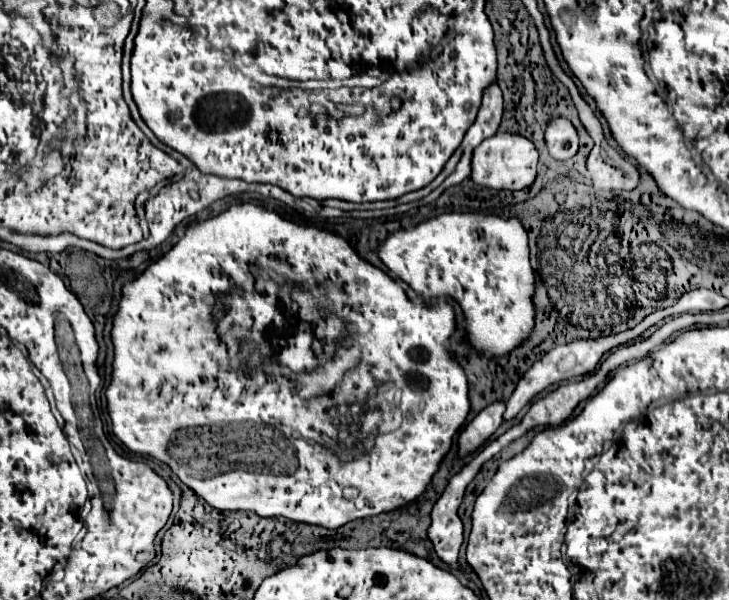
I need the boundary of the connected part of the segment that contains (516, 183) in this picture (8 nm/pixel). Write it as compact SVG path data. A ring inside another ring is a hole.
M496 133L482 141L474 149L472 157L472 181L490 189L522 191L528 189L538 175L538 151L536 145L520 133Z

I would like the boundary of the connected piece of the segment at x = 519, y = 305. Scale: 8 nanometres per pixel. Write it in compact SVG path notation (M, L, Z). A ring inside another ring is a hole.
M446 213L430 219L414 229L392 233L386 243L378 247L378 257L386 263L392 275L406 281L418 295L426 299L452 297L460 303L466 315L466 327L470 343L480 351L480 355L496 357L510 353L522 339L530 335L534 327L534 273L528 259L526 229L518 219L502 219L496 215L482 213Z

